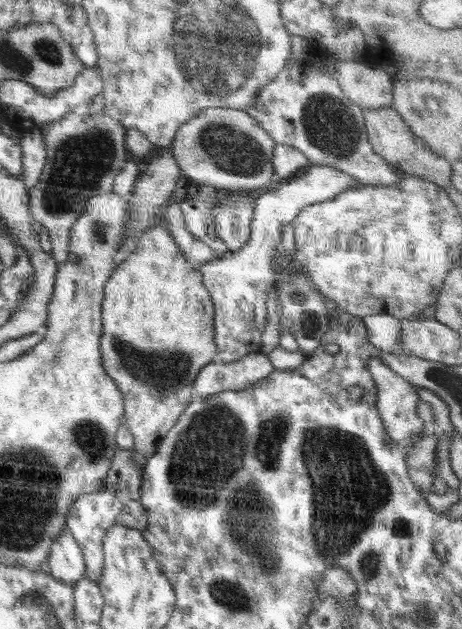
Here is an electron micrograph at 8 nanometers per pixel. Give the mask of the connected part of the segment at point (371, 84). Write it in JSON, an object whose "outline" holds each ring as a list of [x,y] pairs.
{"outline":[[[338,61],[335,65],[333,77],[338,82],[344,95],[358,105],[363,111],[391,107],[392,97],[392,77],[380,69],[368,65],[365,61]]]}

